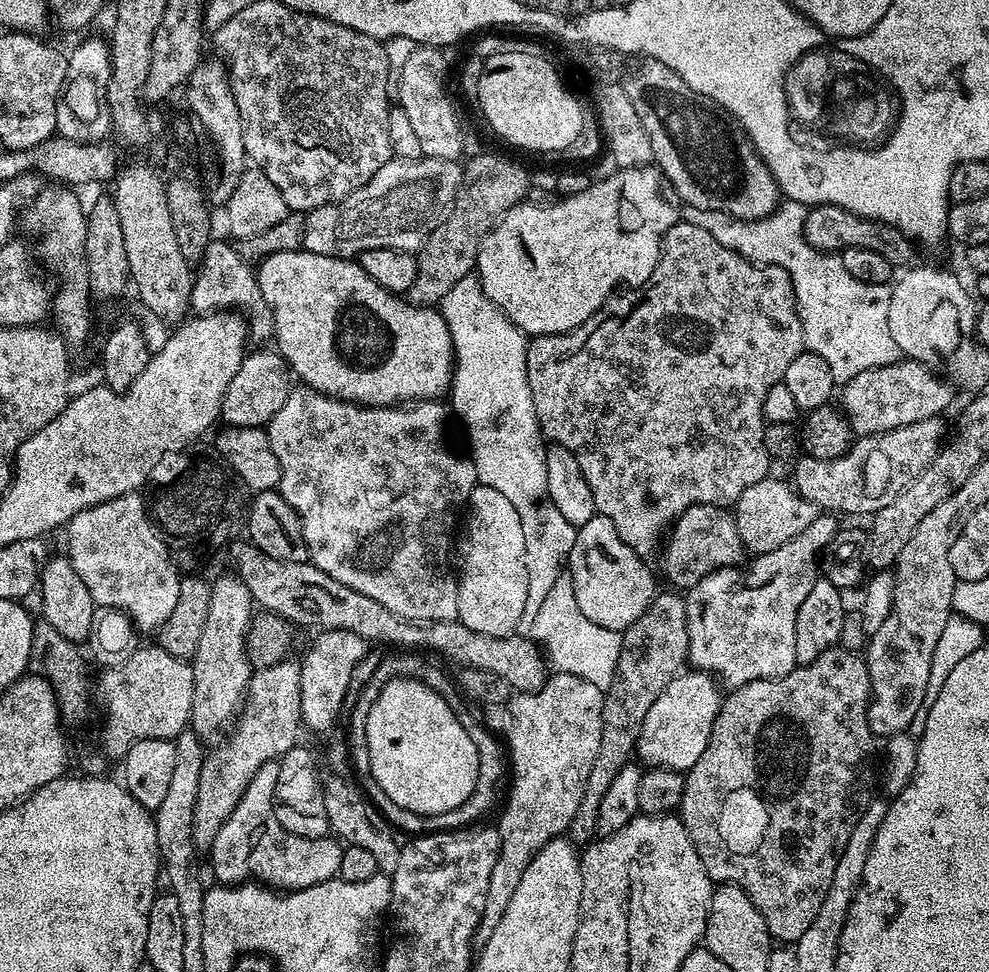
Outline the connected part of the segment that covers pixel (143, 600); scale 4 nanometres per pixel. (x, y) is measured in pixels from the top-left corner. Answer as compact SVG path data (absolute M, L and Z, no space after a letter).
M140 494L119 496L82 510L68 521L66 531L66 555L96 605L125 612L141 633L155 633L172 616L182 576L168 561L170 549L156 531Z

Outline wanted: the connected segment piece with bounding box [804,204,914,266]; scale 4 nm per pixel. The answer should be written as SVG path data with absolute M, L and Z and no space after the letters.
M817 204L808 208L808 217L804 223L804 240L819 252L839 254L846 248L865 248L878 250L893 266L908 266L913 263L913 241L902 230L884 224L881 220L871 220L865 216L856 216L844 208L833 204Z

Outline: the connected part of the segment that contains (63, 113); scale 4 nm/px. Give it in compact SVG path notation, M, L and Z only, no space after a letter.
M107 39L84 40L68 56L68 69L64 80L63 92L57 106L56 132L66 140L79 144L95 144L103 141L107 132L113 131L112 107L108 101L108 82L112 79L112 50Z

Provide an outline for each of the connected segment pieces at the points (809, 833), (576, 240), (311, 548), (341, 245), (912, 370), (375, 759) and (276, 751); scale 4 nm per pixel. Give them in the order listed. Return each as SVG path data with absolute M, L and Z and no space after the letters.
M839 646L827 648L818 654L814 662L797 666L793 672L779 676L777 680L755 680L731 689L723 697L710 742L706 742L706 750L702 750L702 758L698 758L685 775L678 815L694 842L694 850L698 850L698 858L702 858L702 866L706 866L708 877L717 885L736 884L748 895L762 914L773 941L795 942L806 934L810 922L814 922L822 907L826 890L830 890L830 882L834 882L838 858L842 858L842 850L846 850L846 842L850 842L850 834L854 834L858 818L867 808L868 801L873 799L871 756L874 737L868 725L868 702L871 699L867 659L860 652L851 652Z
M655 167L613 173L597 184L596 181L589 183L586 190L547 206L517 204L480 243L474 272L482 290L490 302L503 310L529 337L569 332L591 318L621 286L642 285L654 274L664 235L680 220L676 194L664 173Z
M296 386L289 391L286 402L282 402L282 410L278 410L278 414L274 414L274 418L266 425L266 431L270 438L270 446L274 450L274 454L280 463L280 486L279 493L286 498L286 502L290 502L290 506L296 512L297 518L300 519L300 533L304 536L304 544L308 548L308 560L318 570L322 570L326 574L330 574L330 578L334 578L338 582L342 582L346 586L350 586L350 590L358 590L358 594L366 594L366 598L374 598L374 602L382 602L382 606L386 606L386 610L394 610L394 614L398 614L407 620L415 620L417 622L431 622L433 620L454 620L458 617L458 583L457 573L454 571L454 560L448 557L448 547L453 547L454 533L458 528L458 520L456 524L456 515L461 515L462 509L467 505L472 489L476 487L478 481L476 478L476 468L472 465L471 459L467 455L464 456L460 452L456 452L456 448L452 445L452 440L448 437L448 416L450 420L450 412L447 407L440 405L439 399L422 400L413 403L411 406L389 406L387 408L369 408L362 404L352 404L349 400L336 400L332 396L322 394L318 390L307 386Z
M426 155L419 160L393 158L382 166L382 170L378 170L378 174L374 174L374 178L370 178L368 184L349 194L345 200L318 206L307 213L303 251L341 258L356 258L366 250L379 248L397 248L403 252L415 253L423 248L426 238L430 238L432 231L452 211L463 183L464 169L457 161Z
M901 358L890 366L878 366L858 374L853 380L843 385L840 400L844 403L842 407L846 423L853 433L860 436L872 436L876 432L889 432L902 426L910 426L914 422L922 422L931 416L940 416L948 408L952 400L953 385L947 379L939 380L927 363L920 363L916 360Z
M401 678L386 682L386 686L382 686L382 694L378 694L378 698L375 700L374 706L370 706L370 714L366 718L366 746L370 750L370 770L374 782L378 782L378 786L382 786L382 790L386 790L386 794L390 794L390 798L394 798L394 802L398 802L398 806L402 806L414 814L437 816L446 810L454 810L458 806L462 806L462 802L466 802L466 798L470 798L470 794L474 794L474 786L478 782L478 750L474 746L474 742L470 742L470 734L466 734L462 722L458 722L451 703L423 679Z
M287 658L276 665L268 668L261 668L253 671L252 681L248 683L248 694L244 698L244 706L240 710L238 719L227 737L228 745L225 748L216 748L207 753L204 761L208 763L208 768L202 766L204 774L204 784L198 782L198 798L200 808L194 806L194 826L192 827L192 840L197 847L202 850L209 849L213 838L217 836L218 830L230 818L230 814L238 806L246 786L254 778L254 774L264 764L271 764L279 761L280 757L286 754L286 750L297 747L296 735L302 731L302 721L300 716L300 667L301 665Z

